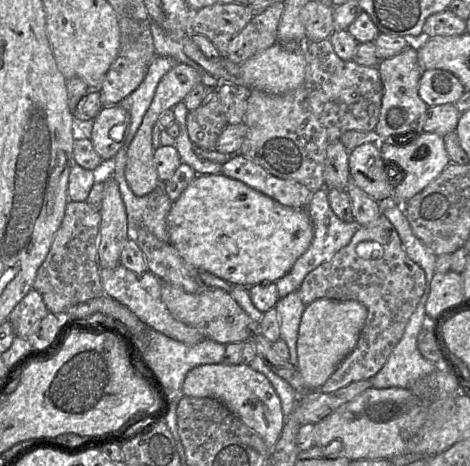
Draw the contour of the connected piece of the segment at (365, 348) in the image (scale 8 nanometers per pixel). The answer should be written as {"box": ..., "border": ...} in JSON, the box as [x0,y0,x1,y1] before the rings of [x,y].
{"box":[299,215,425,393],"border":[[[384,215],[365,226],[359,226],[348,245],[305,277],[299,294],[306,306],[317,299],[328,298],[338,301],[356,300],[367,309],[367,317],[354,350],[319,389],[321,392],[331,393],[352,382],[368,380],[382,369],[424,294],[425,281],[425,272],[407,256],[395,227]]]}

